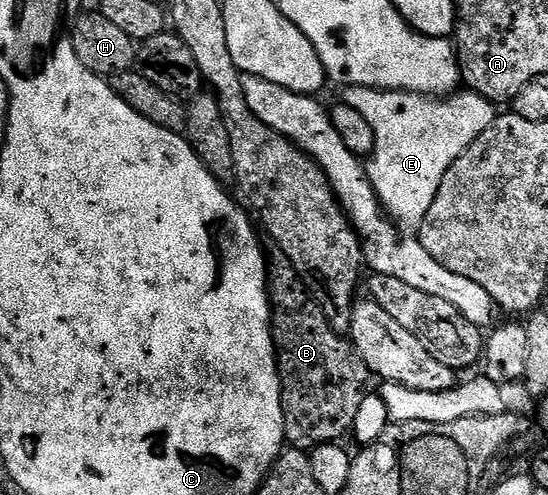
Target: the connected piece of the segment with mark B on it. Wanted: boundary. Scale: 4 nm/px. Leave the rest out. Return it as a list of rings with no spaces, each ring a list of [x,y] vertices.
[[[274,245],[268,246],[265,254],[267,296],[271,299],[271,336],[279,361],[279,382],[283,385],[283,438],[290,446],[300,449],[342,440],[342,435],[354,428],[357,409],[361,409],[361,401],[365,401],[369,393],[367,382],[372,382],[372,373],[365,361],[361,361],[350,338],[335,332],[319,303],[312,299],[305,281],[301,281],[297,269],[293,269],[293,261]]]

